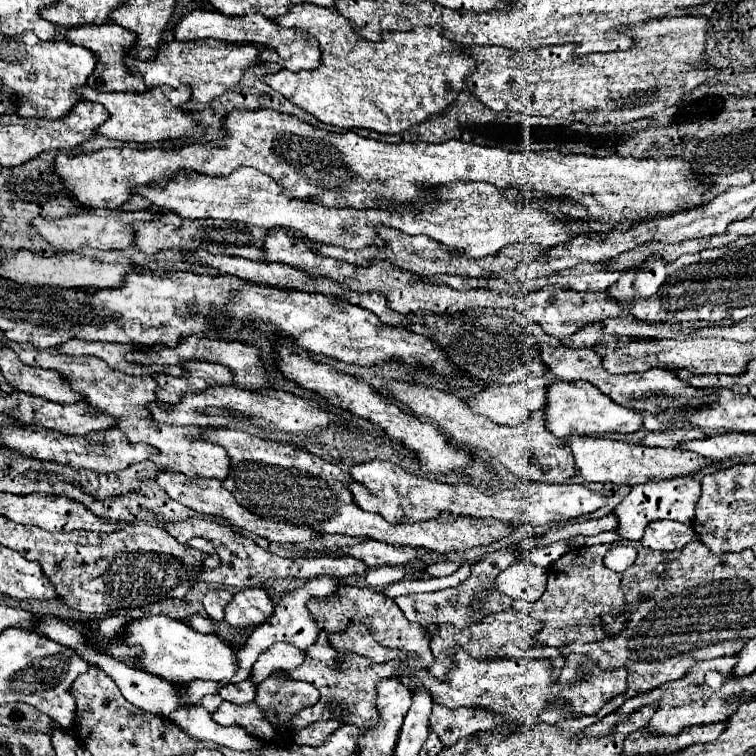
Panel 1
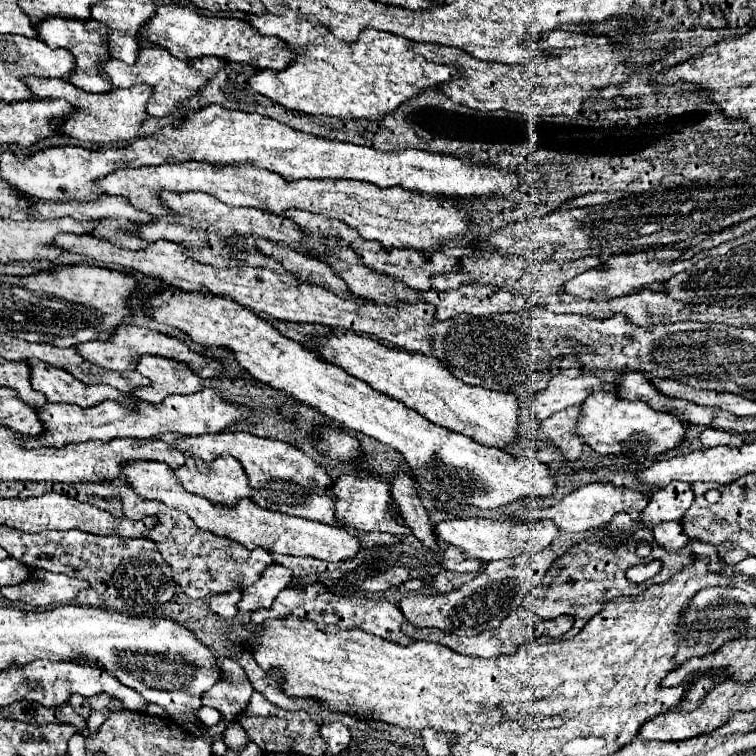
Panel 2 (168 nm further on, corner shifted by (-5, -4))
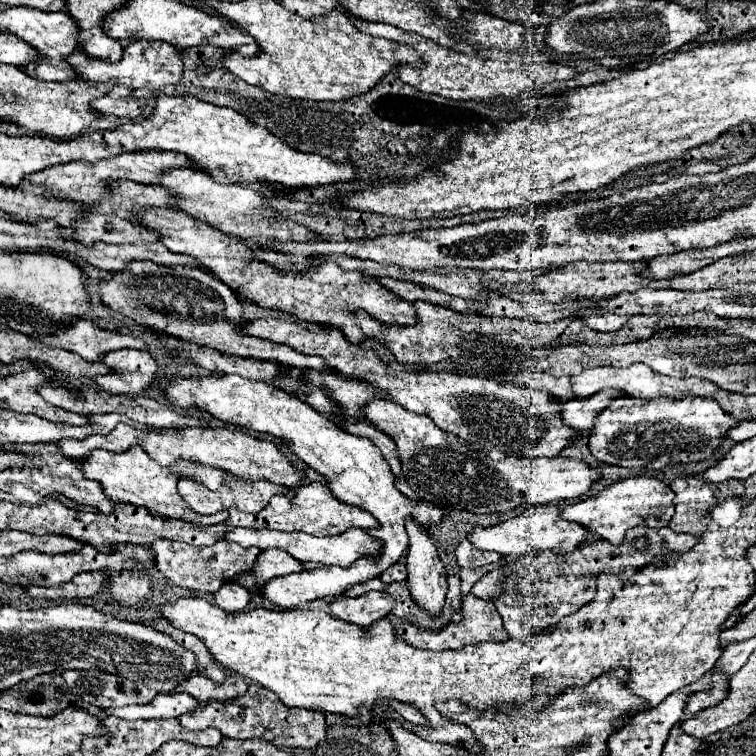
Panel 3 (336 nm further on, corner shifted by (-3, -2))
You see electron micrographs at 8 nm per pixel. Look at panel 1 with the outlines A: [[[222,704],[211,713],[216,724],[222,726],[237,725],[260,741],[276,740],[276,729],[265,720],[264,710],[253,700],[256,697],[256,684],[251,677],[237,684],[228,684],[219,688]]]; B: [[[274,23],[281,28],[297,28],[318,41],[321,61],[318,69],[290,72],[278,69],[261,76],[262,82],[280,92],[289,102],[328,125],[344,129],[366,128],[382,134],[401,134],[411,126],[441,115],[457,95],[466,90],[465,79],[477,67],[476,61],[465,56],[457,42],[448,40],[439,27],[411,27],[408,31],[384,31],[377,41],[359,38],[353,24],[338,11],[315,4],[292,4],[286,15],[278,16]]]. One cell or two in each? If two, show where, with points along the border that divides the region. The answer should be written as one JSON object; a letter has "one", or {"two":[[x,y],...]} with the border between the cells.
{"A":{"two":[[223,701],[226,700],[237,704],[247,704],[252,701]]},"B":"one"}

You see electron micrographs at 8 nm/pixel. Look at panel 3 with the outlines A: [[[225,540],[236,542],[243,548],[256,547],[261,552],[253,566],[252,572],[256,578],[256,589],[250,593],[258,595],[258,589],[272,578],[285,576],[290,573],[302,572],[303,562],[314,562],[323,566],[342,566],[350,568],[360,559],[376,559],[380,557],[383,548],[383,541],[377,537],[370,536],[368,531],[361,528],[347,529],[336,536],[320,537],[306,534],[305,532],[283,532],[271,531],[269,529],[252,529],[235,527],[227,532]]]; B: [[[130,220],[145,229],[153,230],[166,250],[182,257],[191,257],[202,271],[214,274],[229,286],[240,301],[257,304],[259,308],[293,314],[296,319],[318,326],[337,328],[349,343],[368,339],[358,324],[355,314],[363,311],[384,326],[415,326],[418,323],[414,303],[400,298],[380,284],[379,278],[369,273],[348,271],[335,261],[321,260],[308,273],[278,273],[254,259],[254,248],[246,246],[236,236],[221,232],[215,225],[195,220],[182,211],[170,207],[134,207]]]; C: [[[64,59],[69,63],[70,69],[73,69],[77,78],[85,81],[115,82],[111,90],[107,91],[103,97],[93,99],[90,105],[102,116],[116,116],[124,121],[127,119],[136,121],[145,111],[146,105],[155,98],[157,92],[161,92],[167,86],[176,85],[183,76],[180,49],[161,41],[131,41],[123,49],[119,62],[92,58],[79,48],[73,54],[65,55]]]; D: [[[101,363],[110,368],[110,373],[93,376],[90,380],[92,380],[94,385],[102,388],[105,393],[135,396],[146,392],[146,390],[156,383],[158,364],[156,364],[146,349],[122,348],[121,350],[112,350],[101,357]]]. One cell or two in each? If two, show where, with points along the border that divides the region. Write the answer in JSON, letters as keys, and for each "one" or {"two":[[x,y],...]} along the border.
{"A":{"two":[[261,551],[269,547],[278,547],[302,562]]},"B":"one","C":"one","D":"one"}

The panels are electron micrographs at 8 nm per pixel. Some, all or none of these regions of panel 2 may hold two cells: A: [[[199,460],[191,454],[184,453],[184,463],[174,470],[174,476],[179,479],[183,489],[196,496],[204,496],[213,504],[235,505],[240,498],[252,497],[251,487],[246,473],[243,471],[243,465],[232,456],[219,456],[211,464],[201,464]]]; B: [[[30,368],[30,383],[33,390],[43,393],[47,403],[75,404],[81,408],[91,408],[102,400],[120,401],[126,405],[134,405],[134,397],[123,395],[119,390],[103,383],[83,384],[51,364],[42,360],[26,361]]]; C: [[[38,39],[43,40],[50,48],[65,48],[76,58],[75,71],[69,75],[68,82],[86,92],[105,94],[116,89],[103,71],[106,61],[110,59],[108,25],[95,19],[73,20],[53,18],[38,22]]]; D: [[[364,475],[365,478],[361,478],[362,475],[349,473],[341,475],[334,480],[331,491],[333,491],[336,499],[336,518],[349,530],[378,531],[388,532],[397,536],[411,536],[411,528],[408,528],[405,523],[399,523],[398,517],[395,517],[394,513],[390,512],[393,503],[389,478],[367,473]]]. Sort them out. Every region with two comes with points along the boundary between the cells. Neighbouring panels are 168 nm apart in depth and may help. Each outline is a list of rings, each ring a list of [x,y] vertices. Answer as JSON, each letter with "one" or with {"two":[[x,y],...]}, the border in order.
{"A":"one","B":"one","C":"one","D":"one"}

